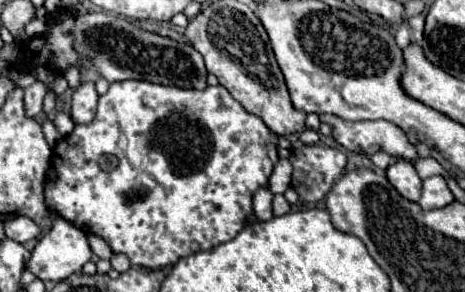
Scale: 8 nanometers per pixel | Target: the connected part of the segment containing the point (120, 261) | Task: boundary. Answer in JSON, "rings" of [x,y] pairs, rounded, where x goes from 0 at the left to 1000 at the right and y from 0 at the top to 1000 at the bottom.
{"rings":[[[245,866],[245,873],[237,880],[237,901],[241,901],[241,914],[245,914],[254,935],[267,935],[267,928],[275,928],[275,921],[284,914],[280,887],[275,887],[271,873],[258,873],[258,866]]]}

